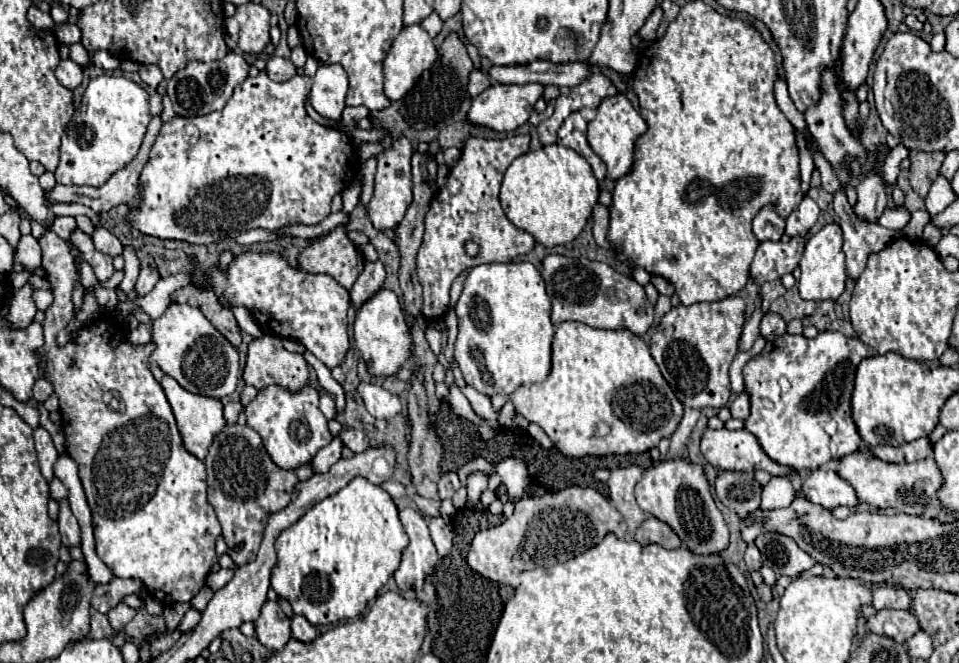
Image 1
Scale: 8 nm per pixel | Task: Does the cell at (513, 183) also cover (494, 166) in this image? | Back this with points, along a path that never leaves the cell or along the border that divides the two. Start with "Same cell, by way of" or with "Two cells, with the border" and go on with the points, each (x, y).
Two cells, with the border (529, 150), (524, 155), (514, 159), (512, 164), (506, 169), (499, 198), (500, 205), (510, 223), (532, 235)

